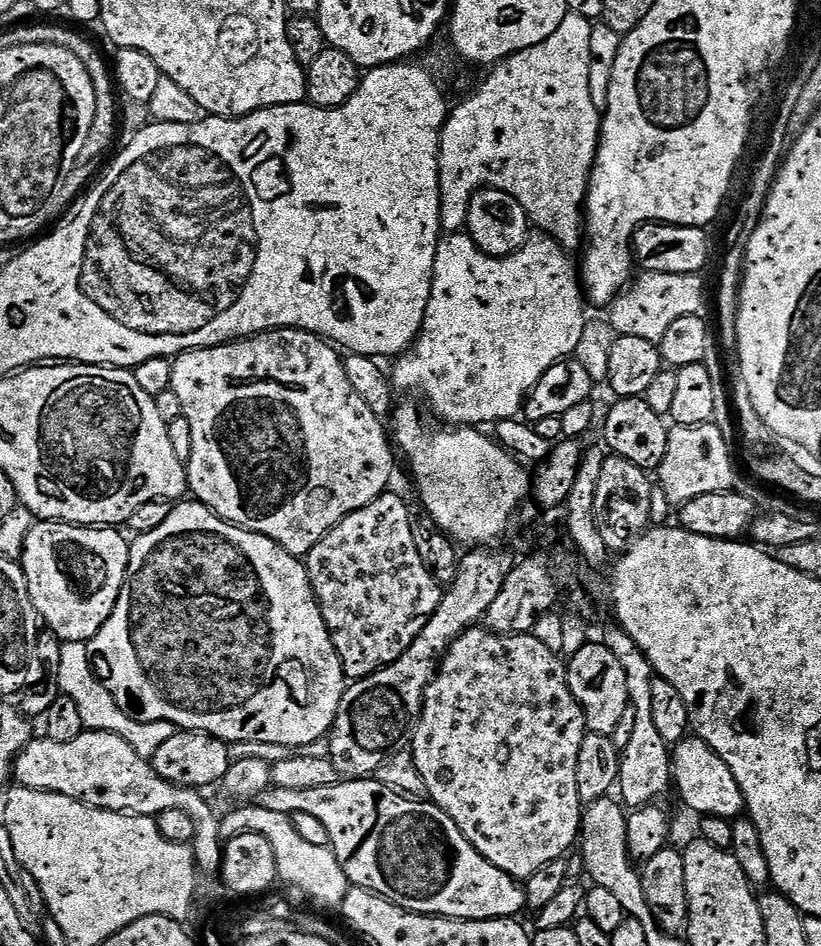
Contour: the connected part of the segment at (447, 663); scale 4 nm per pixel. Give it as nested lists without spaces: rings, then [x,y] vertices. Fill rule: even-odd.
[[[473,626],[452,643],[450,650],[440,664],[440,670],[430,682],[424,695],[424,705],[420,715],[420,725],[412,739],[410,749],[414,758],[414,766],[418,766],[418,774],[422,774],[422,782],[426,782],[427,799],[450,814],[452,821],[462,830],[464,837],[498,870],[510,874],[516,880],[527,882],[532,875],[546,862],[561,859],[564,852],[573,851],[582,831],[582,805],[578,798],[578,750],[582,750],[582,742],[586,735],[584,711],[574,698],[568,681],[568,665],[558,655],[557,649],[543,644],[536,634],[522,636],[502,636],[499,632],[489,632],[487,627]]]

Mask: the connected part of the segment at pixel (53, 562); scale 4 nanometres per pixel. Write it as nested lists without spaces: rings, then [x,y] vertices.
[[[40,520],[33,523],[30,534],[26,536],[26,546],[18,561],[26,574],[30,598],[36,607],[43,627],[61,642],[87,645],[102,630],[110,618],[114,606],[128,580],[129,541],[112,526],[81,526],[66,524],[59,520]]]

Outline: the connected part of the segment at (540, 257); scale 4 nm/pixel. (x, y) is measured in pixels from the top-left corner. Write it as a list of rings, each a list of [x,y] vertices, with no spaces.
[[[539,230],[533,231],[527,242],[517,252],[509,256],[488,256],[471,240],[460,234],[448,234],[441,239],[440,245],[436,247],[434,258],[434,274],[432,275],[432,293],[430,302],[426,306],[426,318],[420,327],[420,334],[416,337],[407,354],[401,355],[395,361],[396,369],[391,369],[390,379],[397,389],[404,388],[409,384],[412,388],[421,388],[426,399],[432,403],[432,408],[448,420],[452,426],[494,426],[499,420],[515,420],[521,415],[524,402],[528,395],[538,386],[542,374],[550,370],[550,366],[559,364],[560,361],[569,359],[575,353],[578,341],[582,338],[582,330],[588,325],[589,317],[584,316],[584,304],[586,296],[582,291],[582,280],[578,275],[578,268],[572,265],[573,257],[564,251],[564,247],[555,240]]]

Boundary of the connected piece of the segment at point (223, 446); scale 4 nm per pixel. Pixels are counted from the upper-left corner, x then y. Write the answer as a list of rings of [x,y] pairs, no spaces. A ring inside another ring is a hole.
[[[276,328],[273,332],[260,332],[243,340],[234,340],[230,344],[220,344],[216,348],[196,348],[192,352],[181,352],[172,360],[171,391],[178,394],[178,402],[182,402],[184,416],[190,422],[190,434],[194,437],[194,450],[190,450],[190,458],[186,462],[188,470],[188,492],[199,503],[206,505],[216,516],[226,522],[236,524],[251,532],[270,538],[278,546],[282,546],[291,556],[307,557],[308,551],[342,518],[354,514],[354,510],[362,510],[362,506],[370,506],[374,498],[389,491],[392,471],[396,468],[396,456],[393,441],[385,421],[379,420],[362,402],[358,390],[350,384],[346,376],[345,357],[329,341],[312,332],[304,332],[301,328]]]

